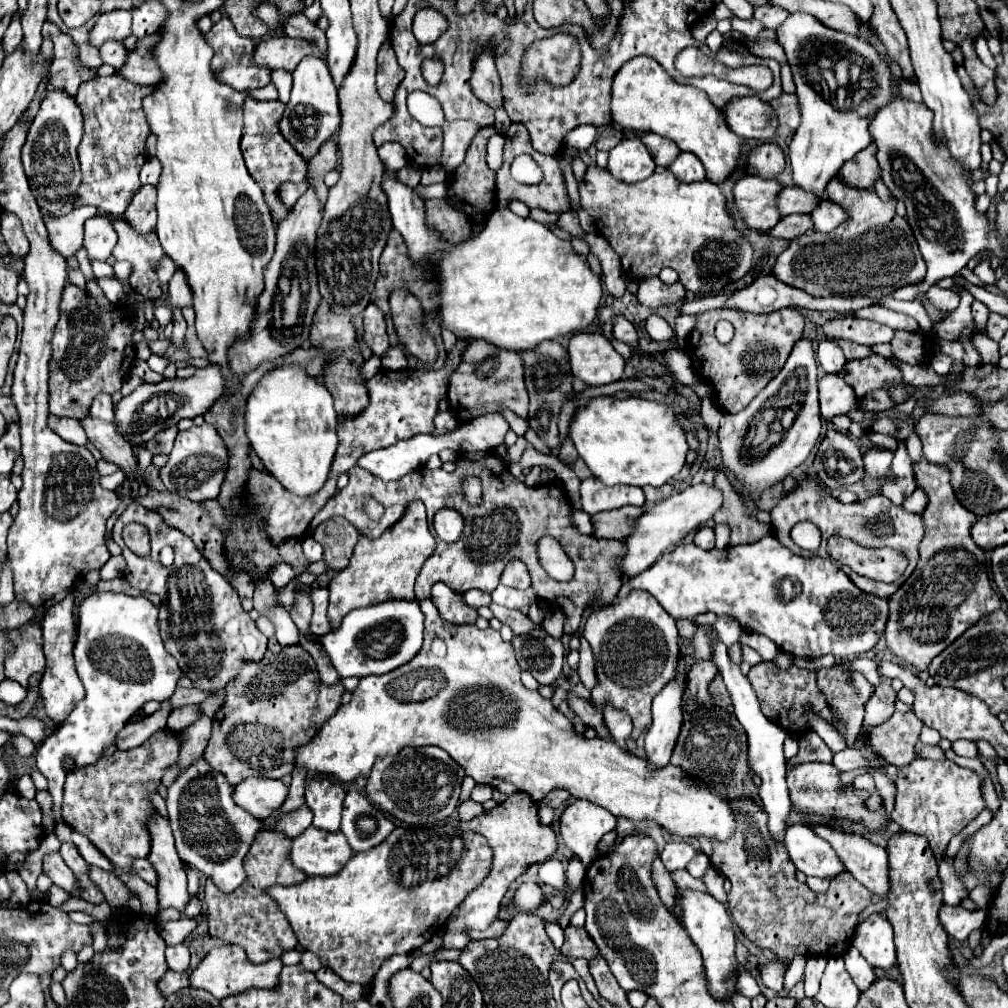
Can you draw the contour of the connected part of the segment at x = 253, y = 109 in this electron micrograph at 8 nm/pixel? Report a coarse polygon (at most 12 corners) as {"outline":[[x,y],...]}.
{"outline":[[243,103],[241,151],[275,223],[289,215],[285,181],[307,159],[283,137],[285,103]]}

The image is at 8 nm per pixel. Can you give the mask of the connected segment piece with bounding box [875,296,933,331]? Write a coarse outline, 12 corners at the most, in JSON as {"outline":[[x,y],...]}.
{"outline":[[891,296],[875,305],[913,317],[925,331],[933,328],[924,307],[916,300],[902,301]]}

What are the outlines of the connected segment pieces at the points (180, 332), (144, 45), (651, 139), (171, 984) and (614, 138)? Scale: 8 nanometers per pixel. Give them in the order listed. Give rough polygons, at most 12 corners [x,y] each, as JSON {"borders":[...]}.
{"borders":[[[173,310],[171,347],[185,347],[185,319]],[[159,35],[139,39],[115,73],[139,85],[159,83],[151,47]],[[661,135],[641,137],[653,161],[669,167],[679,147]],[[167,971],[157,983],[165,997],[189,985],[187,973]],[[613,125],[601,129],[595,145],[611,151],[621,141],[621,129]]]}

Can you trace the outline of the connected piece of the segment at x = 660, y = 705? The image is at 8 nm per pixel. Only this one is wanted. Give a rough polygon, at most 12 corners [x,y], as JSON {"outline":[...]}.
{"outline":[[679,673],[653,699],[653,725],[645,735],[651,771],[669,763],[681,731]]}

